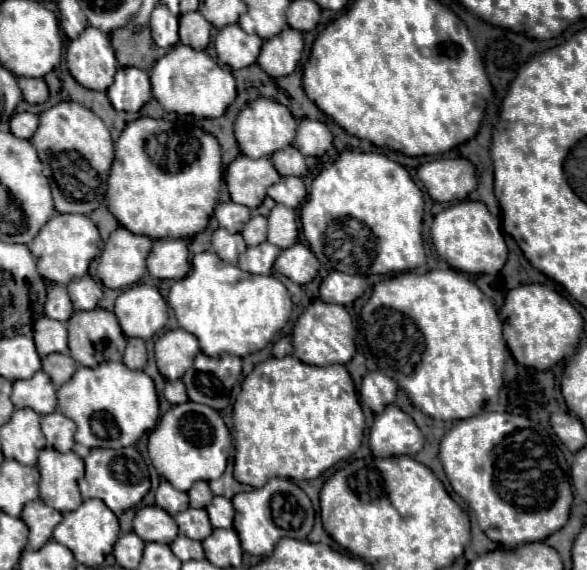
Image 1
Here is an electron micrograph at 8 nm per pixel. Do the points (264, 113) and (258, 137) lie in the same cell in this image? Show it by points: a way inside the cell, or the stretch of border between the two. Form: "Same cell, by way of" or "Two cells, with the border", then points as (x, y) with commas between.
Same cell, by way of (267, 124)

